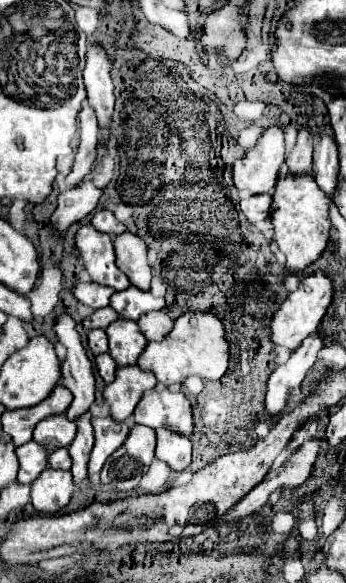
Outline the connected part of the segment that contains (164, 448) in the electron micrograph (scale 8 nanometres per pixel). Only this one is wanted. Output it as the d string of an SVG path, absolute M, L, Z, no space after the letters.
M158 428L158 442L156 442L156 458L164 460L172 470L180 472L188 468L192 462L192 444L186 436L174 434L166 428Z

